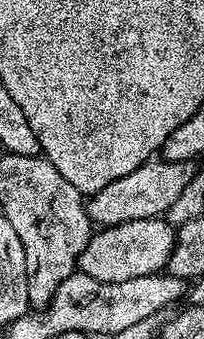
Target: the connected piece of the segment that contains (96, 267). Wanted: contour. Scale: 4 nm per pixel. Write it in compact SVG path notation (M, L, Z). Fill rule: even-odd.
M162 218L111 224L91 235L88 246L84 248L78 259L78 268L81 275L91 276L100 282L128 282L128 278L153 276L161 273L167 267L174 250L175 233L175 229Z

